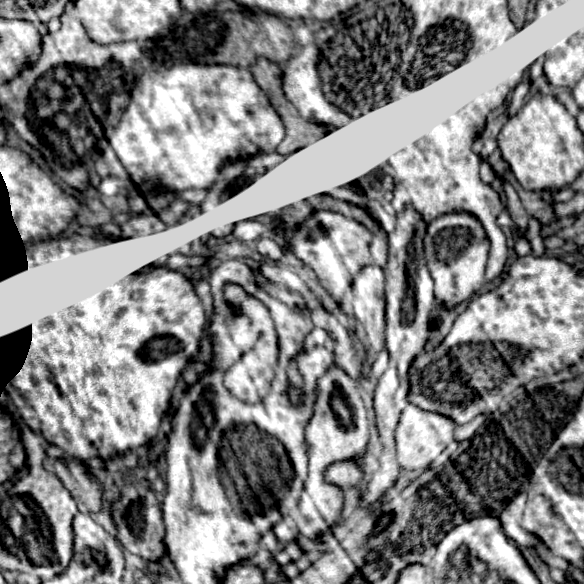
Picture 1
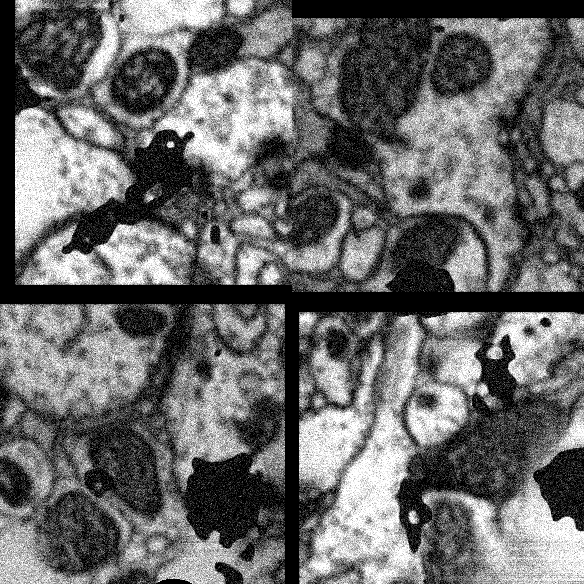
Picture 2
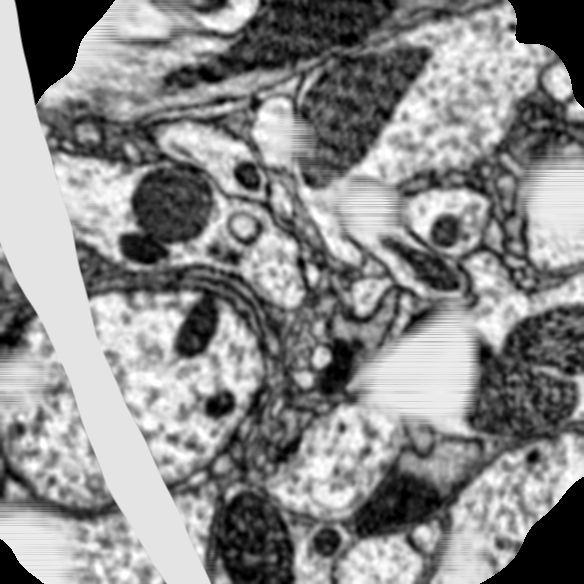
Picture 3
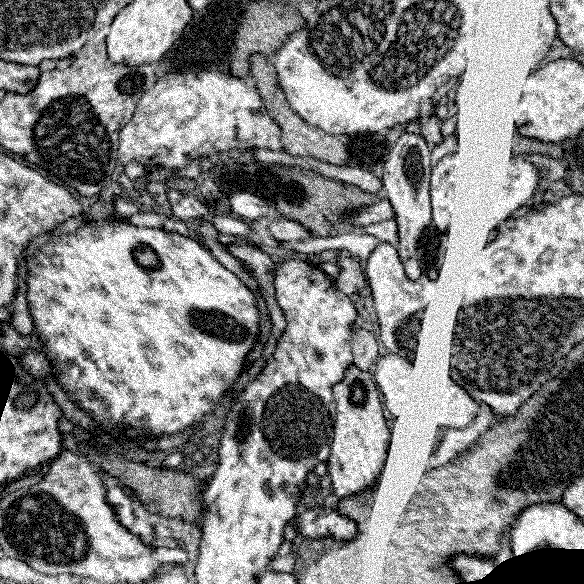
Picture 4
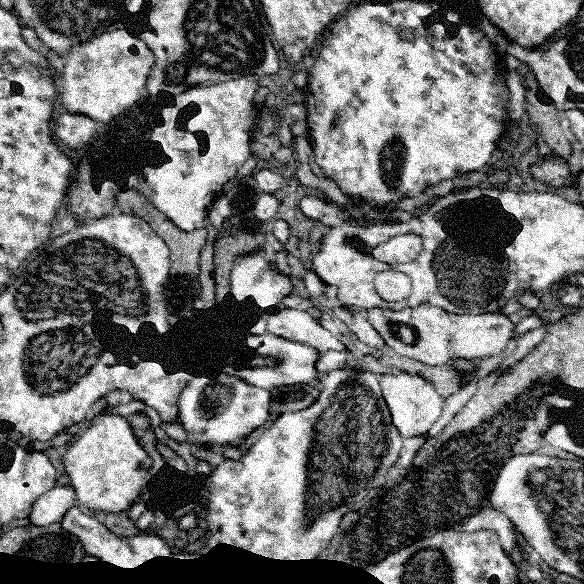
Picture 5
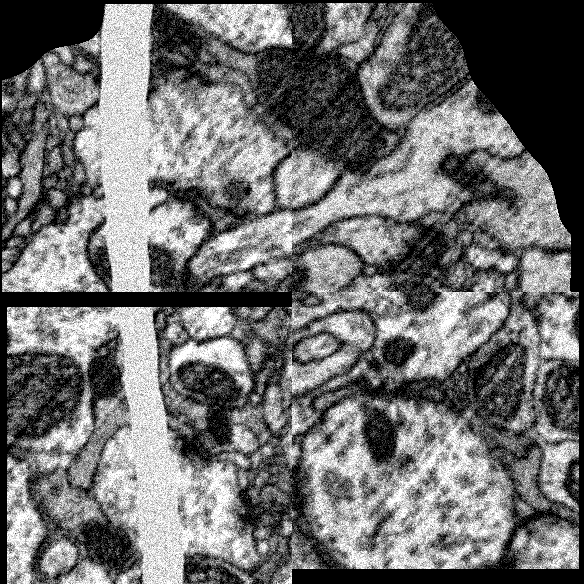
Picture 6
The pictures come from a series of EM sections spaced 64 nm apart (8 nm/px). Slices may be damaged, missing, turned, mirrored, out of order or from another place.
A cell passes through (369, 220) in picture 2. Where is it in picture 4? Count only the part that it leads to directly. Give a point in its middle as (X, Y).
(386, 231)

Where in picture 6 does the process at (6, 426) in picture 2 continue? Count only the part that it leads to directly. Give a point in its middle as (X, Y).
(524, 510)

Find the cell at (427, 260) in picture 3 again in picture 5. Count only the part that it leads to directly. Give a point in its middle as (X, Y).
(266, 361)

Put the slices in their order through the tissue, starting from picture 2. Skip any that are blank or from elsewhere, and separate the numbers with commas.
2, 6, 1, 5, 3, 4

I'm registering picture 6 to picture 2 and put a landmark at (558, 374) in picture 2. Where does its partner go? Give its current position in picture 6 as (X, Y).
(232, 87)

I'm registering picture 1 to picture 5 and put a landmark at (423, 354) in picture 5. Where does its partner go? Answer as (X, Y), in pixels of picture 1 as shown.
(363, 449)

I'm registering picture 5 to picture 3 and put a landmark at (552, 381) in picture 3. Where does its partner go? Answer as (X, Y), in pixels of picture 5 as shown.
(51, 313)

